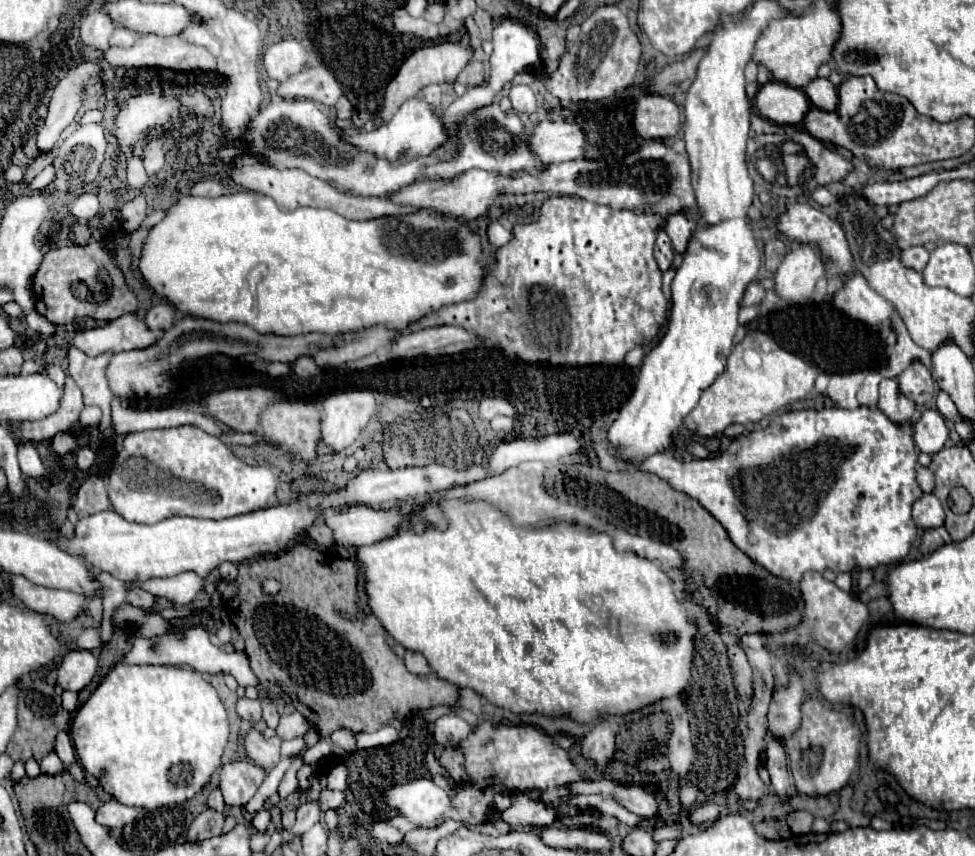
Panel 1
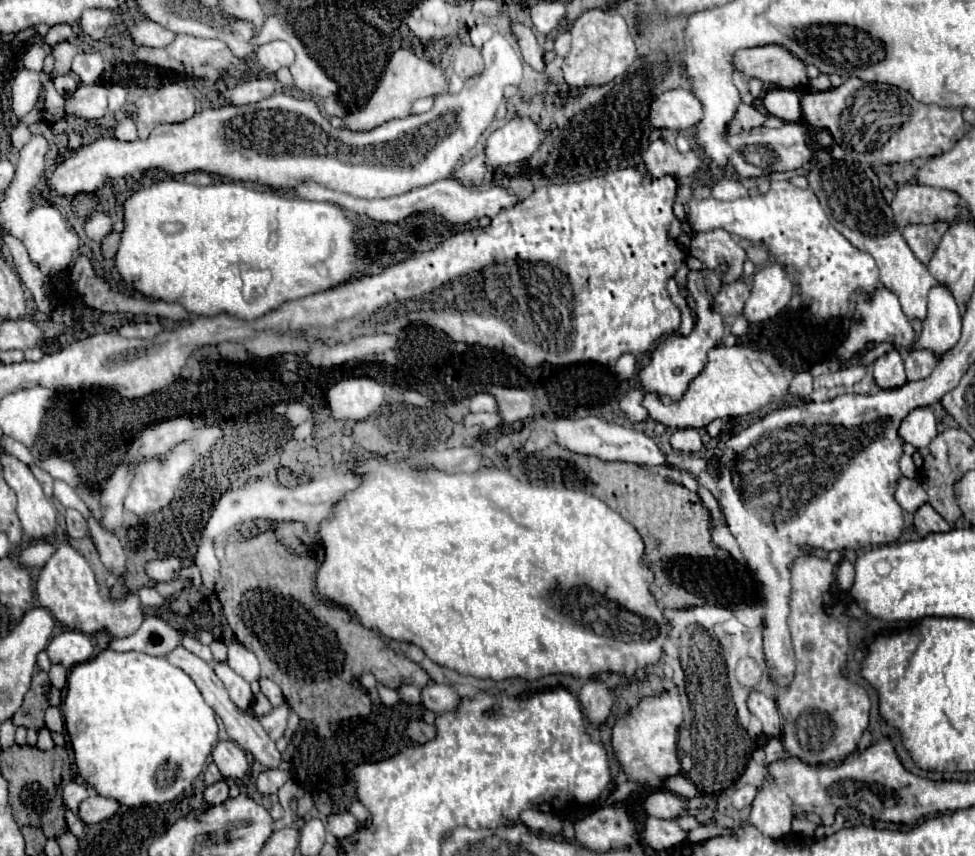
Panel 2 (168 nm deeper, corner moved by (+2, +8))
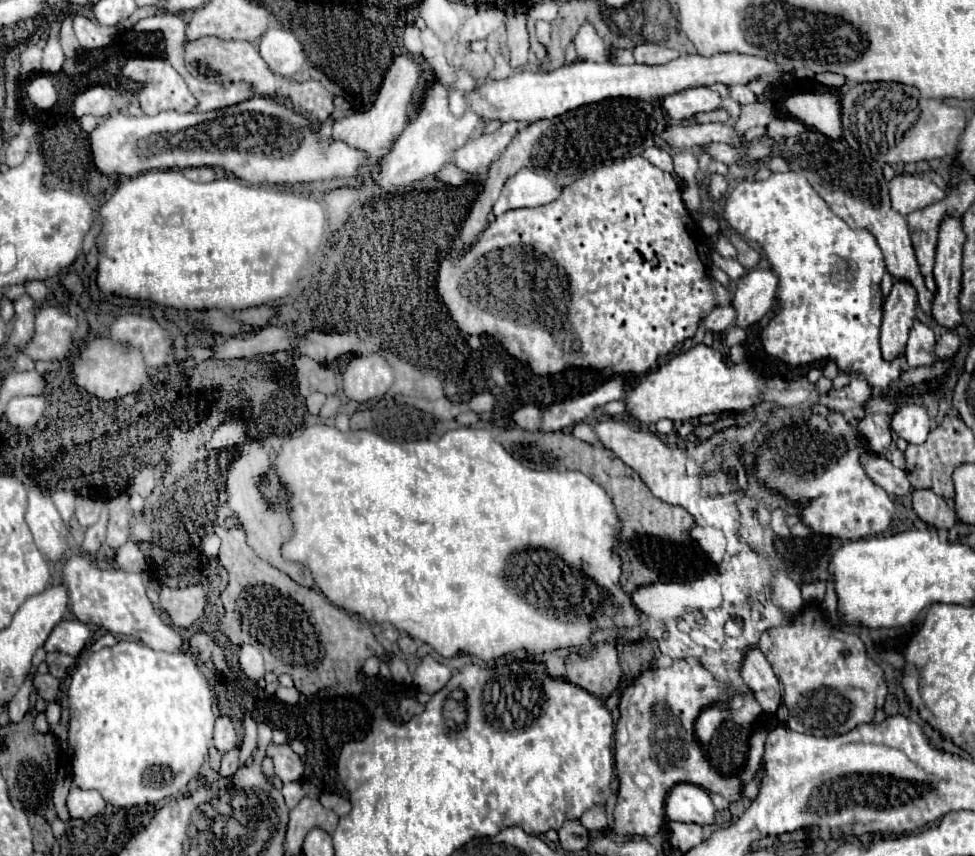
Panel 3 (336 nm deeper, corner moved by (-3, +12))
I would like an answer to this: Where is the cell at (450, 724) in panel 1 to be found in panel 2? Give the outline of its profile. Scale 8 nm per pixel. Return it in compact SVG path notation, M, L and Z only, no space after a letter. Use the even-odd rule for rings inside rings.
M430 682L426 684L422 690L420 690L420 698L422 698L422 704L436 712L436 714L444 714L444 712L450 712L458 706L460 702L460 696L454 692L452 686L448 684L438 684L438 682Z

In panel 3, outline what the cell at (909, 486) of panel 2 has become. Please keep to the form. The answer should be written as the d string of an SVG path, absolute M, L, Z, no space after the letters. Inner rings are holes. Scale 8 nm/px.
M863 454L861 464L863 464L867 476L871 476L871 480L875 480L881 488L885 488L887 494L899 498L899 496L907 496L913 492L907 472L895 468L887 458Z

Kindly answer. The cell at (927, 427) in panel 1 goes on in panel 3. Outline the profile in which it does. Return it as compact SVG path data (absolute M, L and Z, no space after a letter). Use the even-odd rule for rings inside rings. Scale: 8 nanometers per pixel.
M905 404L895 412L891 428L909 444L923 444L929 436L929 414L921 404Z

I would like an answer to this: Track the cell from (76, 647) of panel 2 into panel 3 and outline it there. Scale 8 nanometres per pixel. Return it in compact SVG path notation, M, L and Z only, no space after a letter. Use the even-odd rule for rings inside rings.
M61 620L45 642L47 652L63 652L77 658L89 644L89 628L79 620Z

